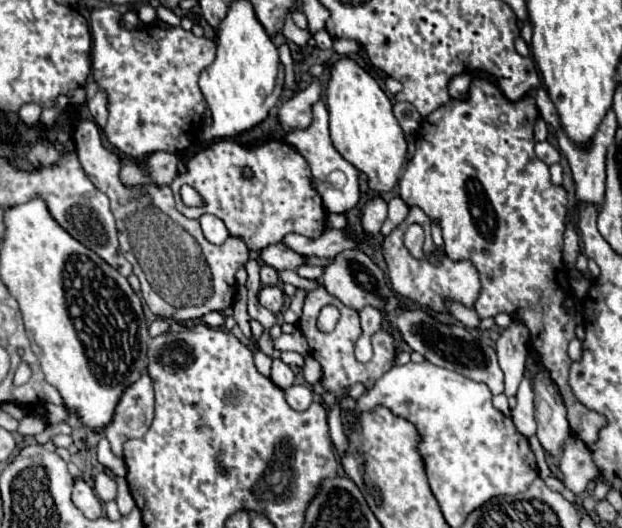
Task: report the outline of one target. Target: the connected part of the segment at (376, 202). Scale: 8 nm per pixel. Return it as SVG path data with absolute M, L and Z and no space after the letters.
M380 195L372 197L372 199L366 203L366 207L364 207L364 217L362 217L364 231L370 233L370 235L376 235L376 233L380 231L382 223L384 223L384 219L386 219L386 211L388 211L386 201L384 201Z

